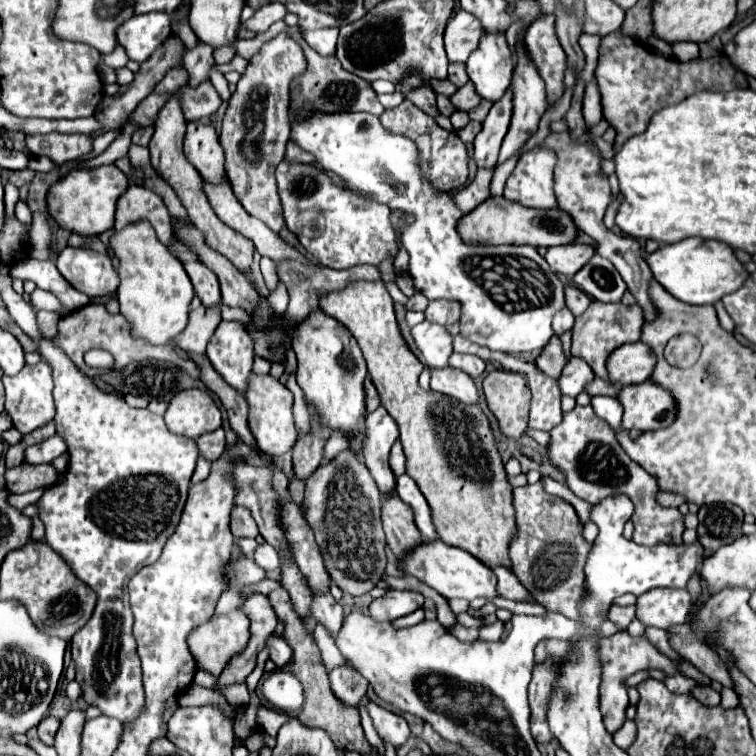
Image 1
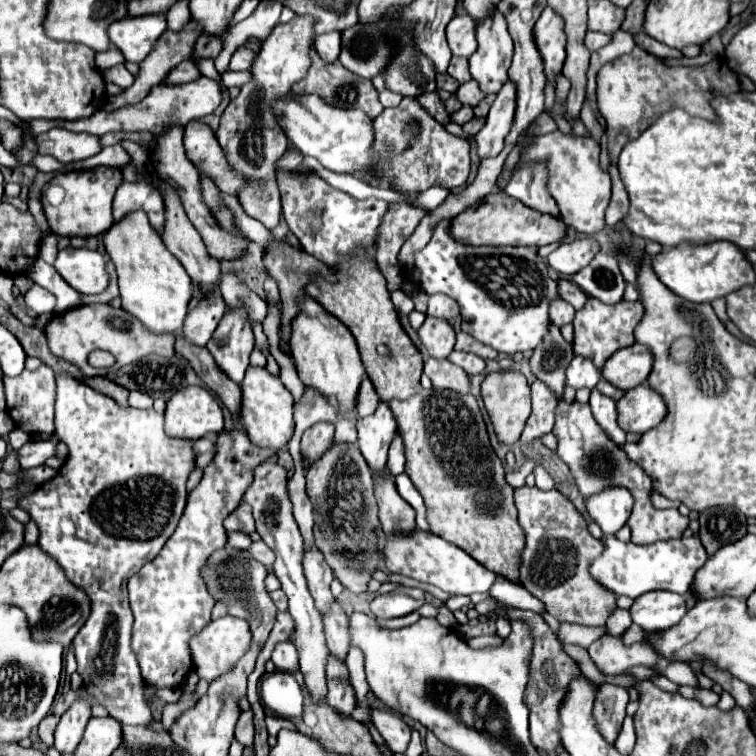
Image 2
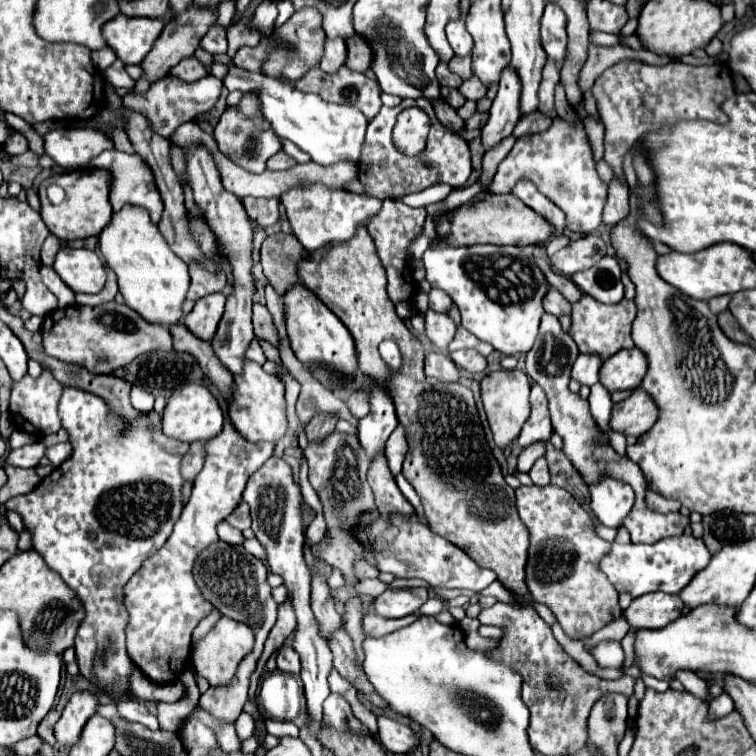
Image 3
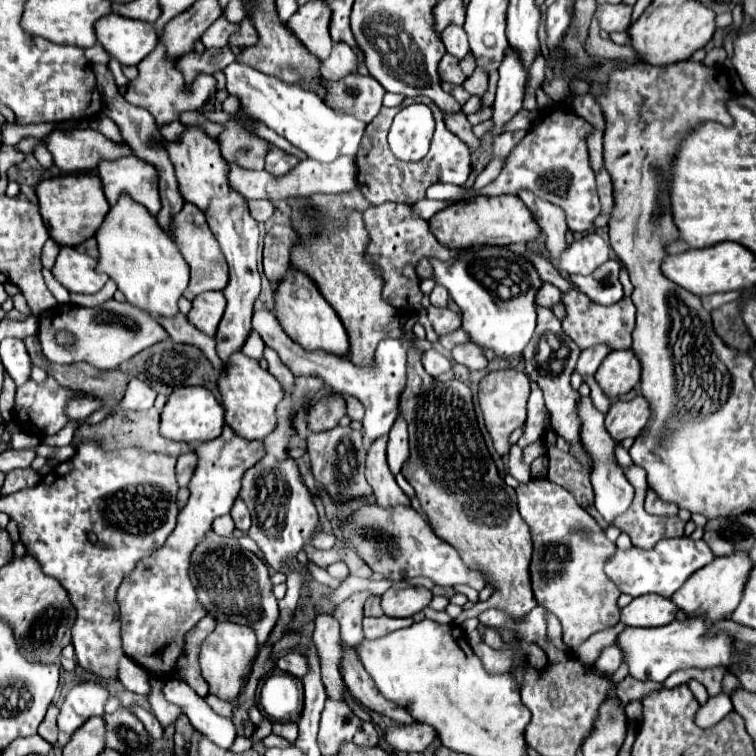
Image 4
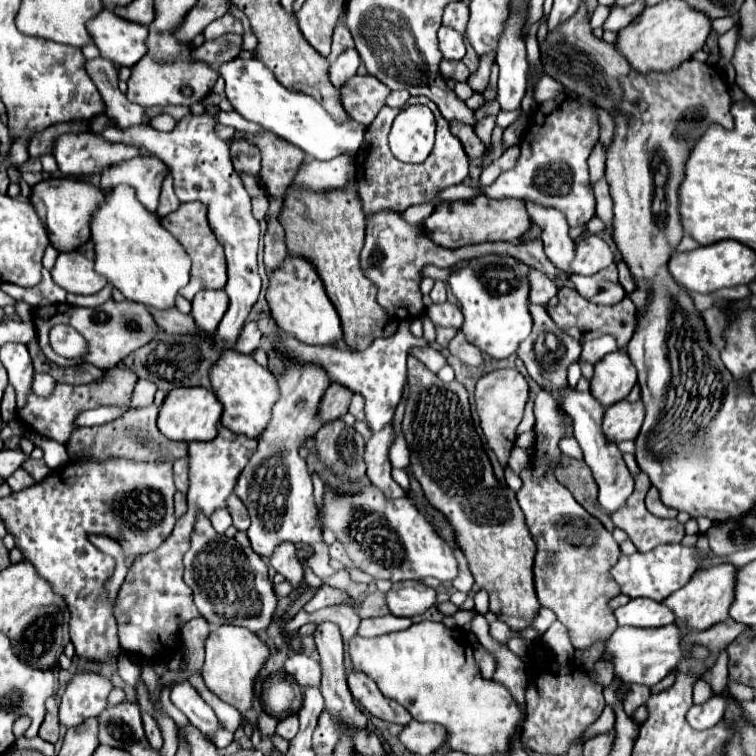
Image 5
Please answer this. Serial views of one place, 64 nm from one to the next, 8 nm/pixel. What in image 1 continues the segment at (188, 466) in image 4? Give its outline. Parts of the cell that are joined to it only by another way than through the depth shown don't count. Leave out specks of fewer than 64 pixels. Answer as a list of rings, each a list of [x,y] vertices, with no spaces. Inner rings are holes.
[[[218,428],[210,434],[204,434],[196,440],[198,444],[198,450],[200,450],[200,456],[208,462],[214,462],[226,448],[226,440],[224,440],[224,430]]]

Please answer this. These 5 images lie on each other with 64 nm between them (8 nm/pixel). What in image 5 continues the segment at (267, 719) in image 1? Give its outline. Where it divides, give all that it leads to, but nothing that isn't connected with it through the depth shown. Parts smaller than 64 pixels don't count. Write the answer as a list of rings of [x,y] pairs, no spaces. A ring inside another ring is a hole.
[[[288,716],[288,718],[284,718],[284,720],[278,724],[278,728],[276,728],[276,734],[282,736],[282,738],[286,738],[286,740],[292,740],[292,738],[296,736],[296,732],[298,732],[298,716]]]

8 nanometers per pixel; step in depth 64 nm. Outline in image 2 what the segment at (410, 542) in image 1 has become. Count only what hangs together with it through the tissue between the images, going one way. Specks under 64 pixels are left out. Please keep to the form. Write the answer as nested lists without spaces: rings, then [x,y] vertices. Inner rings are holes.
[[[372,474],[374,480],[374,496],[378,502],[378,518],[384,534],[394,532],[410,532],[416,528],[414,524],[414,508],[398,494],[394,478]]]

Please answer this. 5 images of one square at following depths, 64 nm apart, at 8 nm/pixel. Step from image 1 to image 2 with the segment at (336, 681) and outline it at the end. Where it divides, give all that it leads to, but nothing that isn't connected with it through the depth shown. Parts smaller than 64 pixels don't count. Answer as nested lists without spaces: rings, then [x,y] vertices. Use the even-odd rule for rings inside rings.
[[[328,680],[328,696],[326,696],[328,706],[342,718],[348,718],[354,710],[354,702],[356,702],[356,692],[350,686],[350,682],[336,682],[336,680]]]

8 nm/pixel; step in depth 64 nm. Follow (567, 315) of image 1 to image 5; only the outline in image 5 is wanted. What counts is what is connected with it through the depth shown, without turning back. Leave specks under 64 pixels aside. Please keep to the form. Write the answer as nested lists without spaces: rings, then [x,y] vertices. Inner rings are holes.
[[[530,268],[528,272],[528,286],[530,286],[530,302],[532,304],[548,304],[548,300],[552,296],[558,294],[558,288],[556,284],[540,270],[536,268]]]

